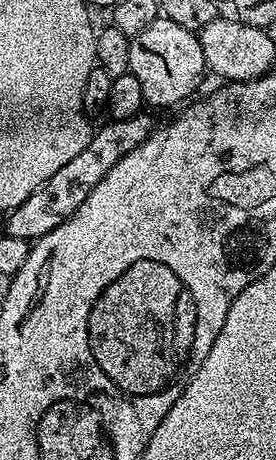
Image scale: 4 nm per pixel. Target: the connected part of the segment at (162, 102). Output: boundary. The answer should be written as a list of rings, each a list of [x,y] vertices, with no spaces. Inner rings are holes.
[[[158,16],[130,41],[129,73],[139,80],[150,107],[173,106],[176,102],[192,99],[198,93],[196,90],[201,77],[207,74],[200,37],[194,31],[183,28],[183,24],[175,24],[175,20]]]

